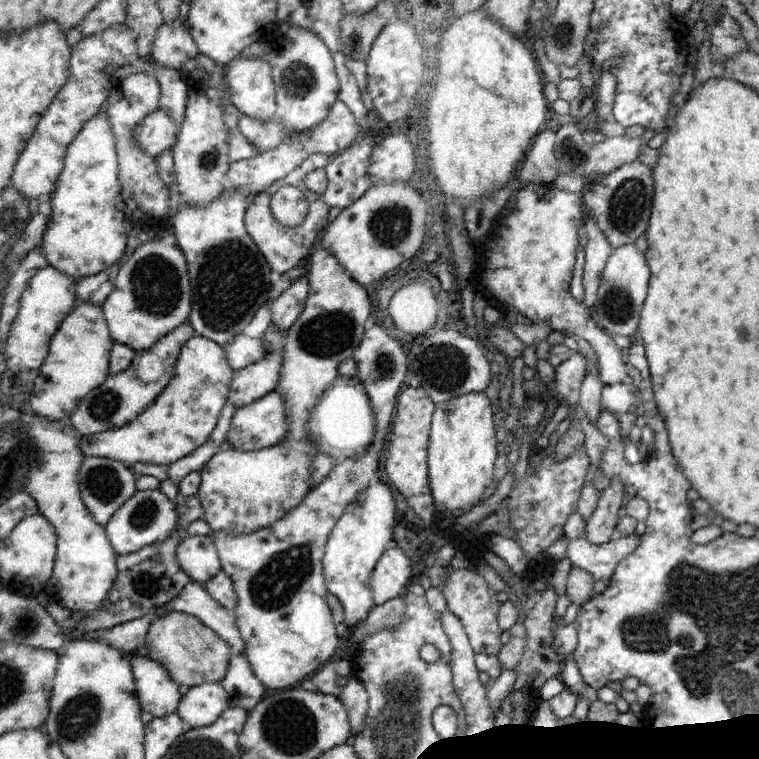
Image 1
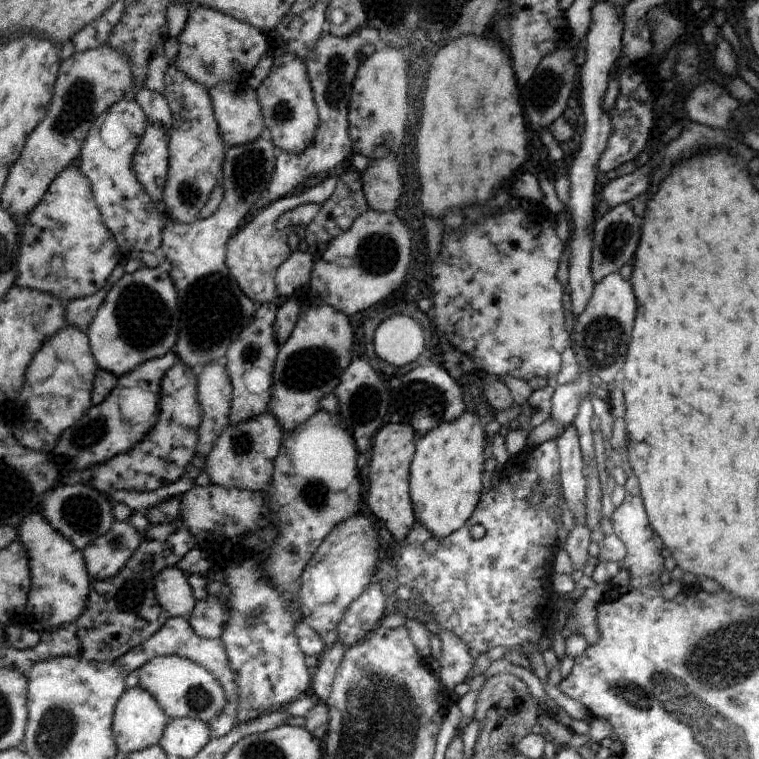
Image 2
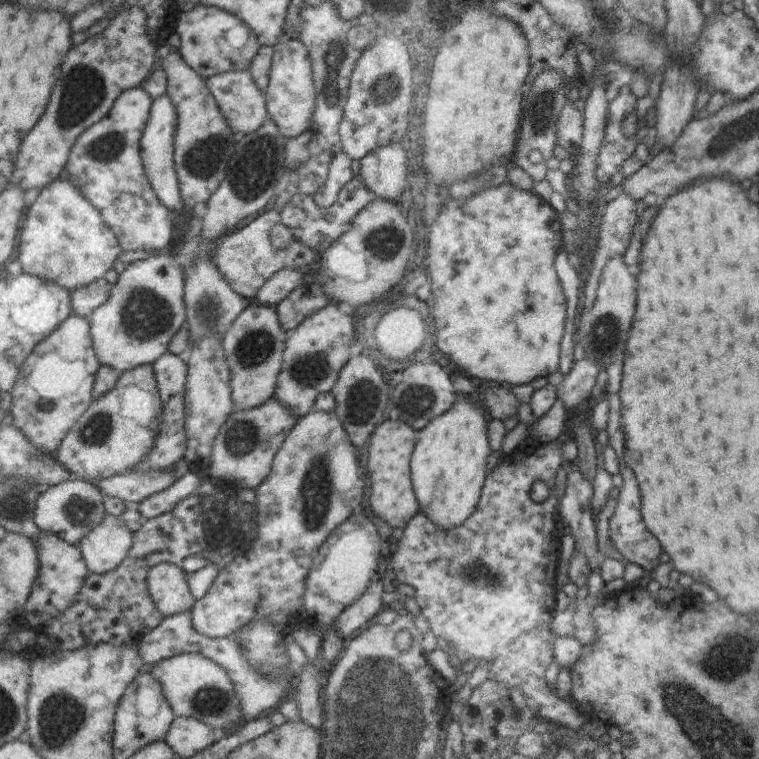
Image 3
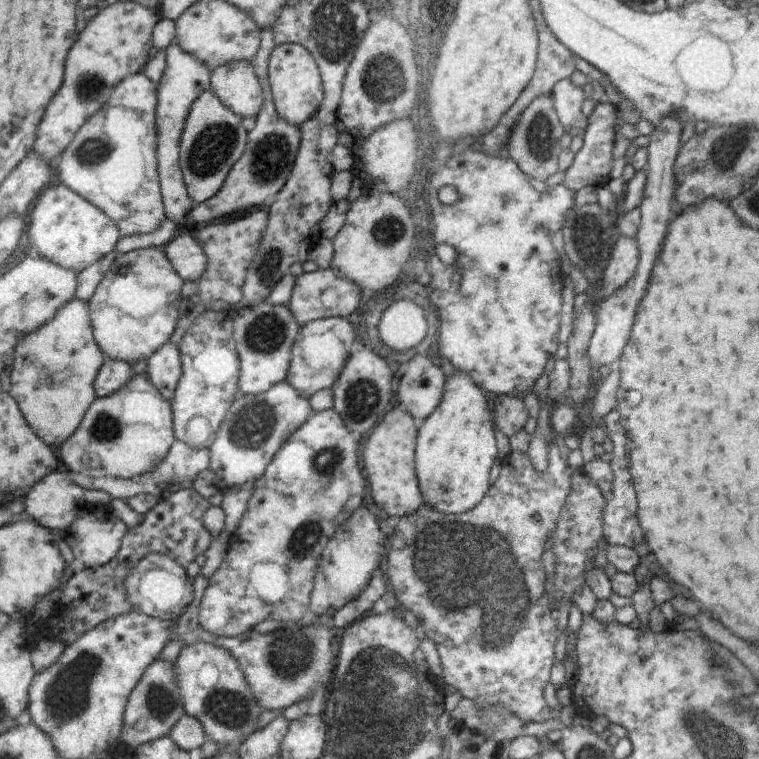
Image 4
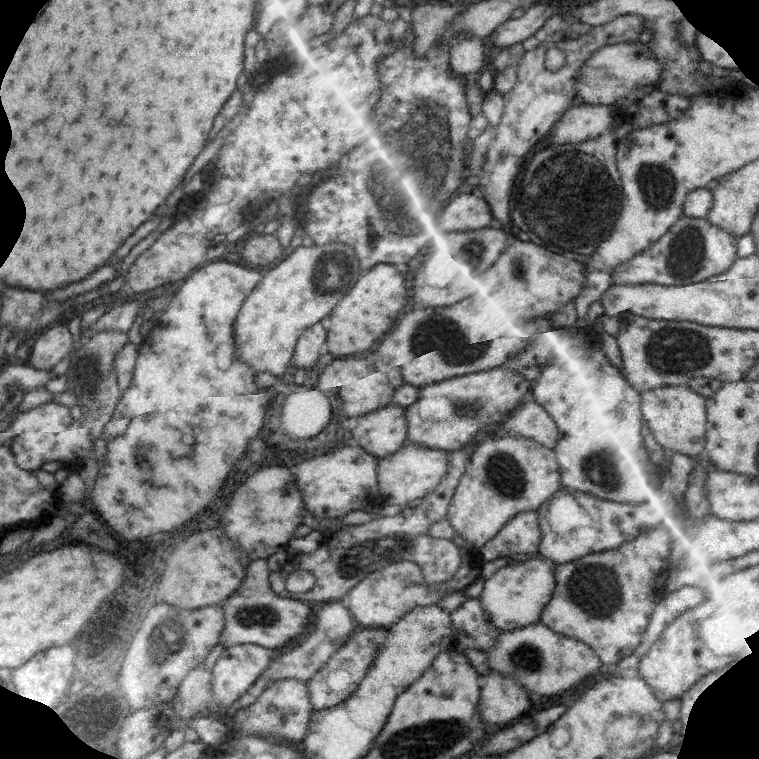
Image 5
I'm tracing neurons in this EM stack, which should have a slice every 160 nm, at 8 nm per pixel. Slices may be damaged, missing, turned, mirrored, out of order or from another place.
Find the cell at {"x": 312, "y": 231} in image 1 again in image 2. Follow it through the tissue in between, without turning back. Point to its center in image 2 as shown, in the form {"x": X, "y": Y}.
{"x": 253, "y": 255}

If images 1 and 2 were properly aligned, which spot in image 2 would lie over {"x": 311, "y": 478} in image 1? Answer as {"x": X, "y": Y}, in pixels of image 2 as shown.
{"x": 289, "y": 515}

